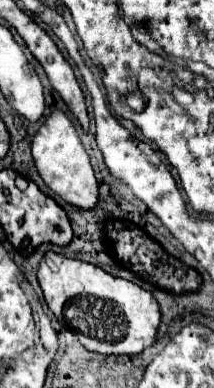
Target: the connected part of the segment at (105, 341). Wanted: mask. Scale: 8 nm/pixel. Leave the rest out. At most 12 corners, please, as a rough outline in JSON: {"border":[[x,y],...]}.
{"border":[[53,251],[37,277],[85,349],[137,355],[161,311],[139,285]]}

